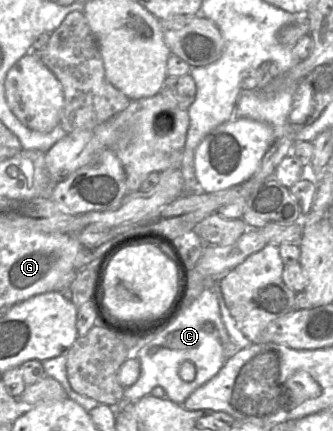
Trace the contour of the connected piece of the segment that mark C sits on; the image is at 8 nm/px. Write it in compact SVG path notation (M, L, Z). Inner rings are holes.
M207 288L169 325L150 335L150 342L135 352L141 373L133 385L124 389L124 402L135 402L148 396L158 386L165 391L168 400L182 405L195 390L222 369L226 361L226 349L219 339L222 333L225 333L225 326L218 297L213 288ZM184 362L193 363L196 369L196 376L190 382L183 381L179 375L179 368Z

